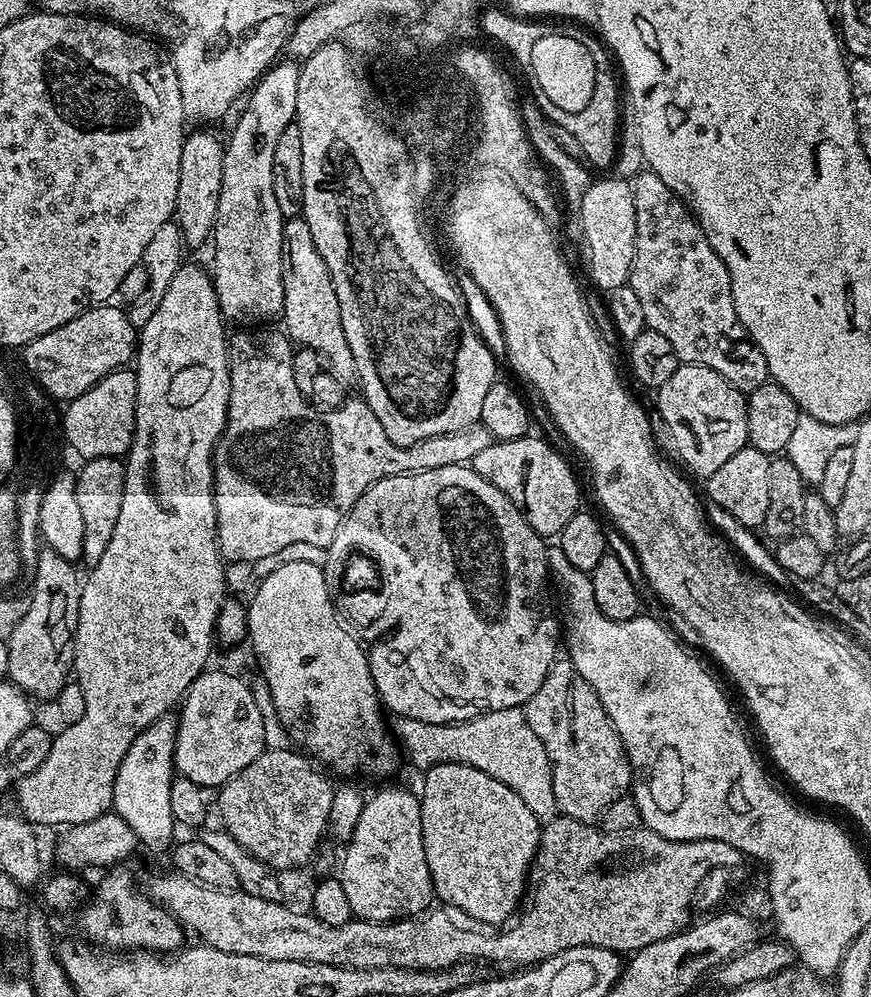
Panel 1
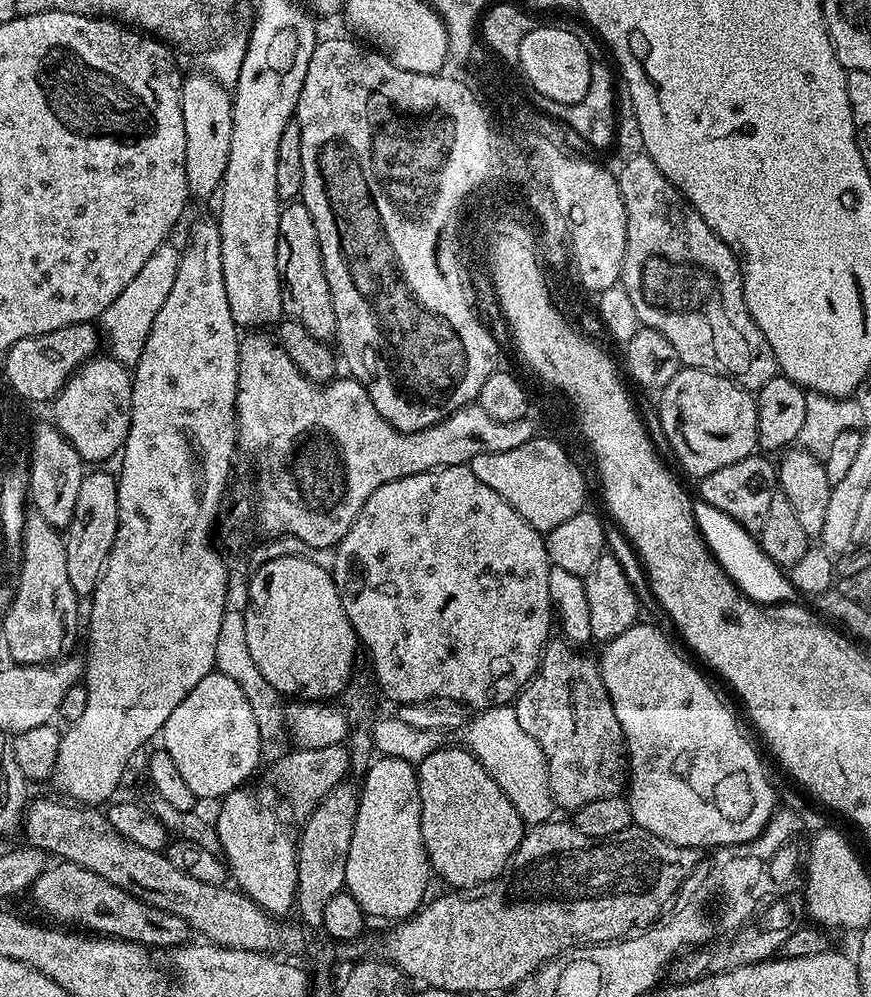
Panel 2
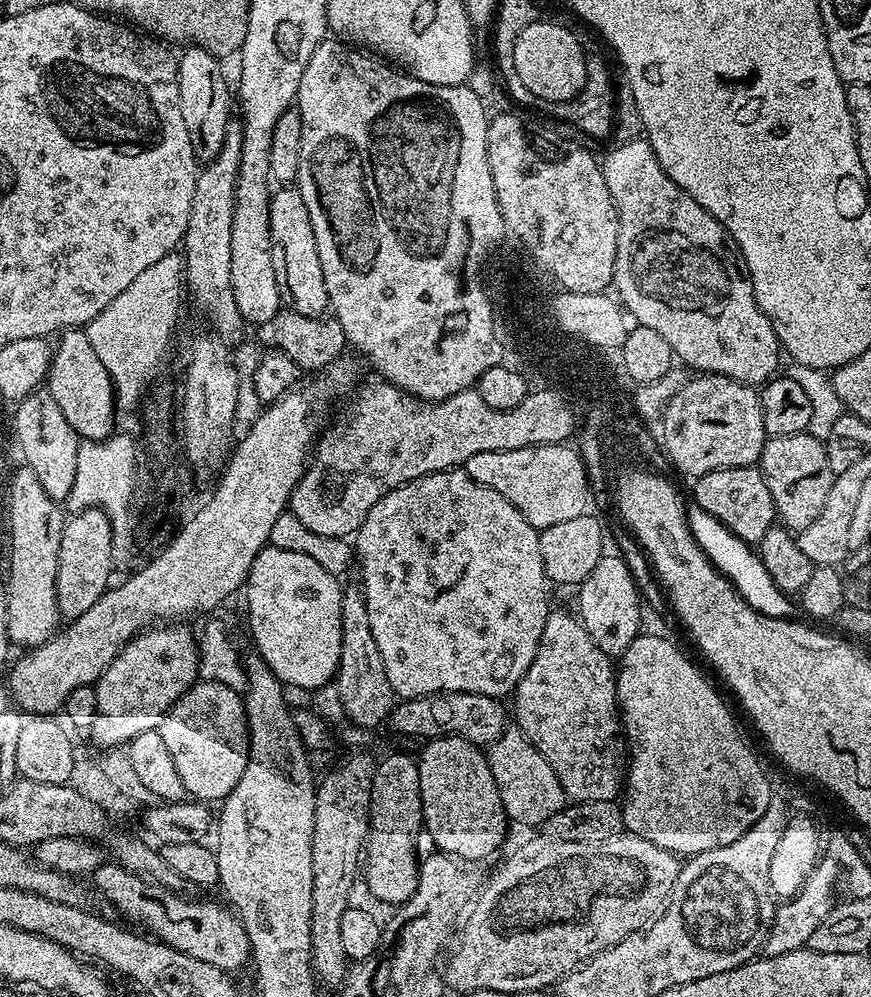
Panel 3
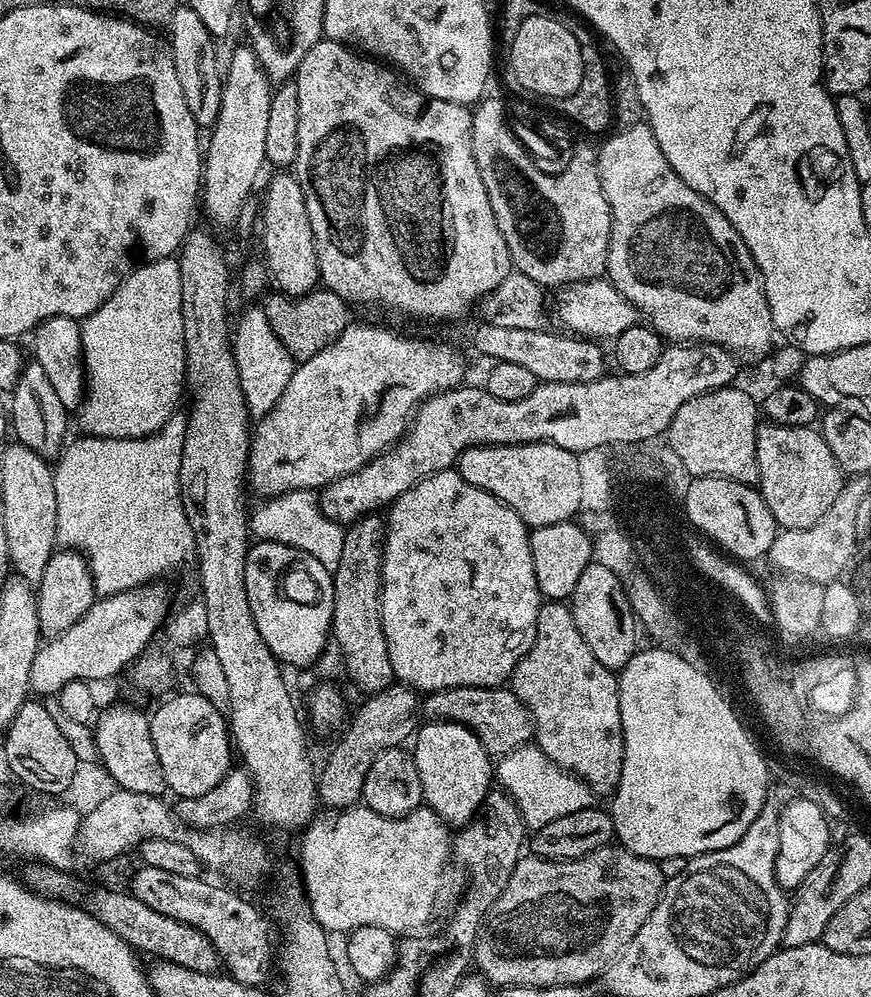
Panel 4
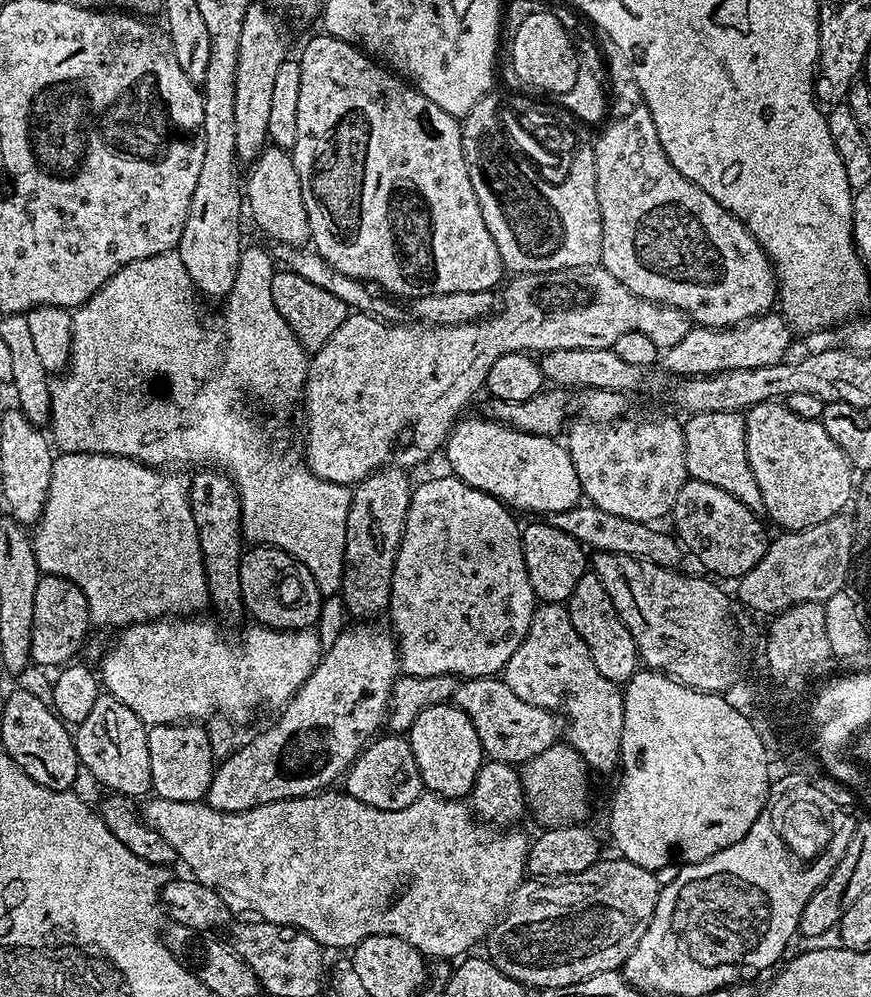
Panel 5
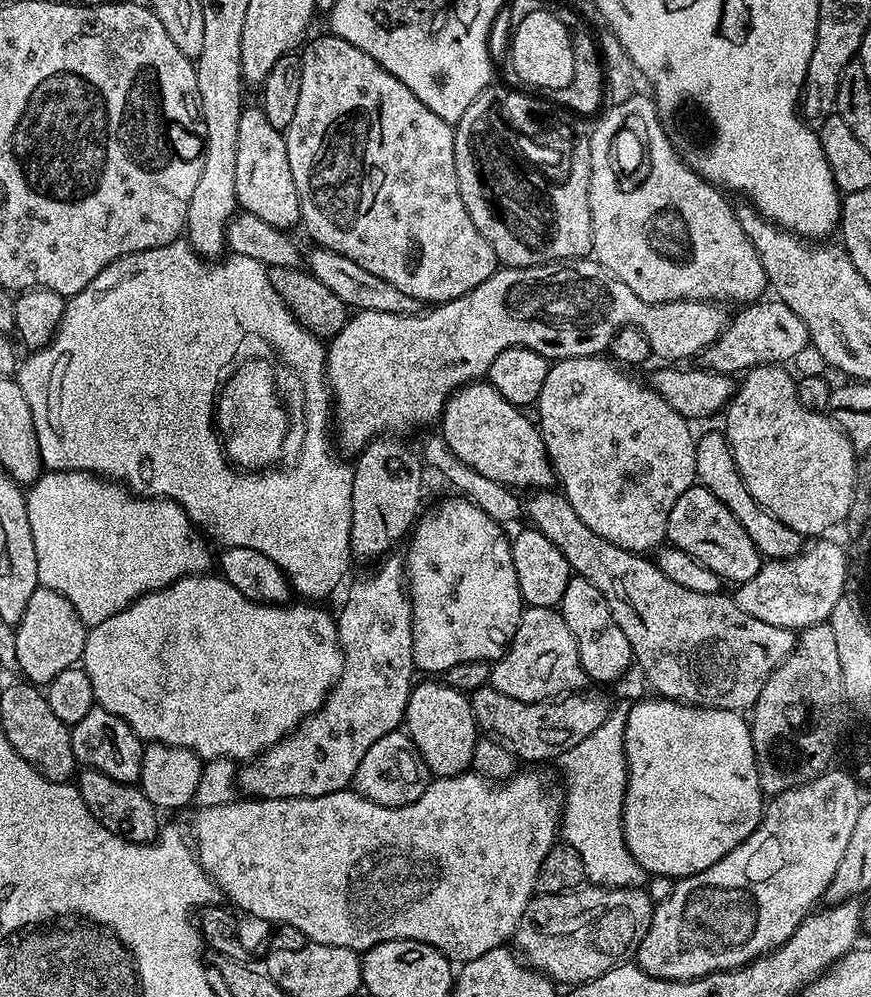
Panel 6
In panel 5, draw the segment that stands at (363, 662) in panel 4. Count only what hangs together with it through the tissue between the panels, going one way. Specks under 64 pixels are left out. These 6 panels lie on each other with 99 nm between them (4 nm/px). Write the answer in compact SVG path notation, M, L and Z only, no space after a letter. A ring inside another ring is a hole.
M385 466L369 473L352 488L352 501L346 514L344 573L338 593L352 616L376 616L388 608L388 599L392 597L392 571L414 487L407 474L403 467Z

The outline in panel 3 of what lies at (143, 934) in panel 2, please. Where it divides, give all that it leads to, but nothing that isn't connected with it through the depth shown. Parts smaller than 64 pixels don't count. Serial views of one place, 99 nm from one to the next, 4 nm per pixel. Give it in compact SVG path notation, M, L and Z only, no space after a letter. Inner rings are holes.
M115 862L98 865L90 874L90 884L98 896L100 891L101 898L109 900L125 916L125 921L141 924L136 926L174 950L190 954L190 958L198 958L198 962L210 962L210 966L229 974L249 963L248 935L244 923L231 907L219 908L212 900L191 900L188 896L179 896L163 888L160 885L163 883L138 878Z

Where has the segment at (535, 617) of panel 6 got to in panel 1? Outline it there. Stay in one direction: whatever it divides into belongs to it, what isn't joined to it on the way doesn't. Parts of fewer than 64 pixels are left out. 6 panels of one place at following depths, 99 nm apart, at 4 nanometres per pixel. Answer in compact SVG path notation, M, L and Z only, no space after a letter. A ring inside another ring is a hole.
M557 659L523 710L530 730L534 730L538 742L546 746L556 807L563 815L596 822L610 802L629 795L633 770L622 738L614 730L602 702L598 702L598 694L594 694L590 682L574 670L571 660Z

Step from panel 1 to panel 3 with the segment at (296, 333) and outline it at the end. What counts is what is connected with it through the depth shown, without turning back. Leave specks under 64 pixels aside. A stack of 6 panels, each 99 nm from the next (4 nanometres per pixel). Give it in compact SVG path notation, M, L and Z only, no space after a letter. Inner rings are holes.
M296 186L277 187L271 197L272 261L280 295L298 314L324 316L329 311L326 278L322 278L322 262L318 262L318 242L314 242L314 226L310 226L310 210L306 210L306 201L302 199L300 189Z

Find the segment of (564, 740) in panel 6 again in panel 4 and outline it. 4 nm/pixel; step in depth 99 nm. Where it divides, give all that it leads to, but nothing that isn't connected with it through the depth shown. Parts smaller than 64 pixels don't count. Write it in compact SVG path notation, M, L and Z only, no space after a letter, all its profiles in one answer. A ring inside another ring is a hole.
M458 686L438 690L427 693L419 701L418 708L425 721L460 724L464 728L469 728L480 739L482 746L492 758L499 758L516 748L523 748L534 736L532 716L528 713L528 707L508 686Z

